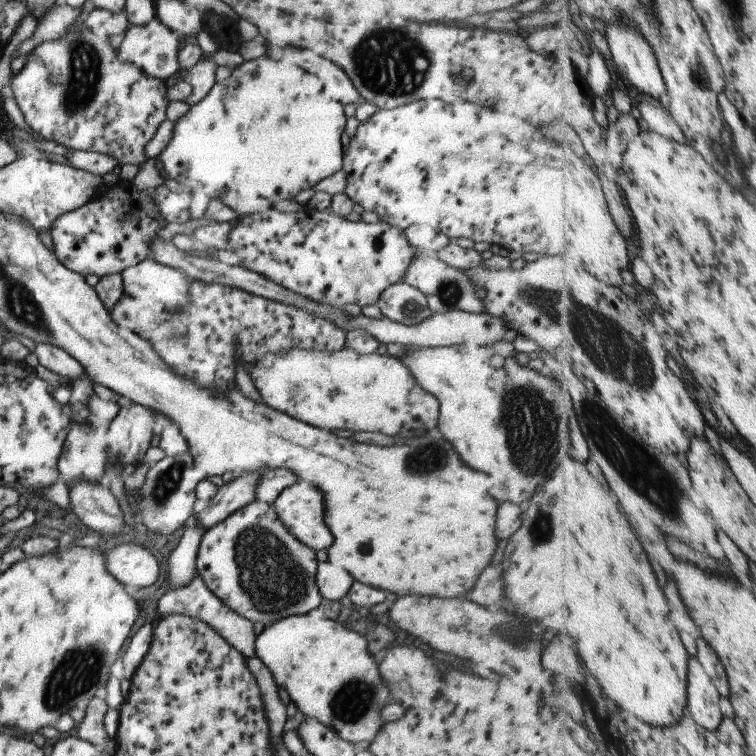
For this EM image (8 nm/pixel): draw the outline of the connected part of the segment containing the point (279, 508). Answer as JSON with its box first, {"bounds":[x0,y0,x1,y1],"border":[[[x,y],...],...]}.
{"bounds":[271,480,333,551],"border":[[[298,480],[295,484],[282,490],[271,506],[288,532],[312,551],[327,550],[333,544],[332,534],[324,524],[322,494],[312,484]]]}

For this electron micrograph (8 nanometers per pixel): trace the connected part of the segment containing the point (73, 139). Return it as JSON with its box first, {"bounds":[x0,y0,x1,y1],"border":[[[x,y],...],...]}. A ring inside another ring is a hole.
{"bounds":[10,23,170,166],"border":[[[83,23],[78,26],[76,30],[72,30],[70,25],[68,27],[68,33],[61,40],[44,42],[35,47],[28,57],[24,68],[16,74],[10,86],[13,90],[15,102],[24,115],[25,121],[29,127],[42,136],[42,138],[70,149],[75,149],[76,151],[93,151],[100,155],[106,155],[118,161],[120,166],[128,163],[139,166],[141,162],[146,162],[143,152],[144,146],[155,136],[159,125],[166,120],[166,110],[170,104],[165,98],[167,87],[161,81],[146,77],[144,72],[142,72],[142,68],[140,68],[140,64],[138,64],[138,60],[134,60],[134,62],[124,61],[123,57],[119,56],[117,49],[111,48],[111,40],[112,39],[108,39],[107,37],[92,33],[83,26]]]}

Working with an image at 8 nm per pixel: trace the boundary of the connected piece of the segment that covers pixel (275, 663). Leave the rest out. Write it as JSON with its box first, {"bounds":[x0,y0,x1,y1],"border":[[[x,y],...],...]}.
{"bounds":[255,615,393,744],"border":[[[293,615],[289,618],[280,620],[278,623],[267,627],[259,636],[255,643],[255,654],[257,658],[265,665],[265,668],[272,674],[277,680],[278,687],[284,687],[290,696],[290,700],[294,702],[297,706],[298,711],[300,711],[308,720],[310,718],[315,719],[317,722],[324,724],[327,728],[330,728],[339,738],[343,738],[352,744],[358,742],[371,742],[374,738],[377,738],[382,726],[384,726],[382,721],[382,708],[393,702],[391,693],[389,692],[389,684],[386,684],[386,680],[383,679],[380,674],[378,674],[378,657],[370,655],[368,652],[368,642],[364,636],[359,633],[352,631],[346,626],[335,622],[334,620],[326,620],[326,618],[312,618],[312,616],[299,616]]]}

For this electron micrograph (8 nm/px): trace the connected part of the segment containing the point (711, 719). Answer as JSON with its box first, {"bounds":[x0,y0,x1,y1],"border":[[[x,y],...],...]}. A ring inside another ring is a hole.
{"bounds":[690,658,724,731],"border":[[[692,658],[692,700],[690,710],[698,724],[704,728],[715,731],[720,728],[724,720],[724,712],[720,706],[720,692],[704,666],[698,662],[698,658]]]}

